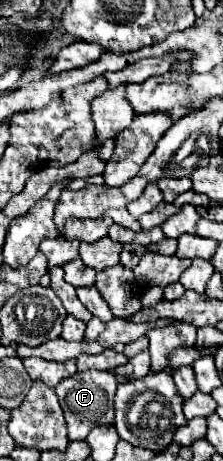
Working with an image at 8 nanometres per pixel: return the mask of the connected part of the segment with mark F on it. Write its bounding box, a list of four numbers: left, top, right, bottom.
[55,371,117,441]

